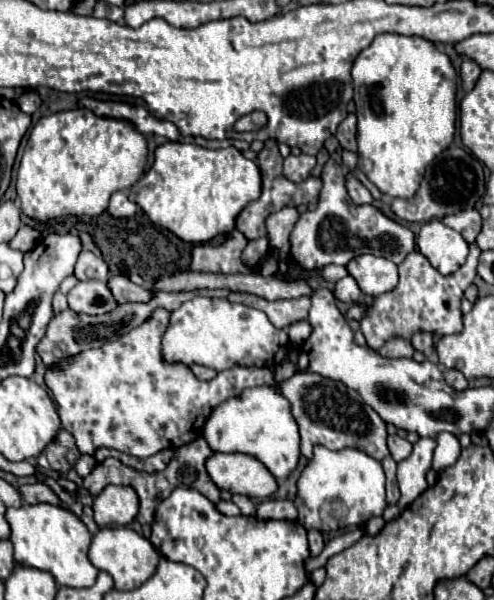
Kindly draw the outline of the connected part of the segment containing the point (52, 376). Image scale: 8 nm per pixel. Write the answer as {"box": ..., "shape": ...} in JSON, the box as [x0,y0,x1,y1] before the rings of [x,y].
{"box":[46,309,274,457],"shape":[[[158,309],[140,327],[122,335],[120,339],[64,359],[58,369],[46,371],[46,385],[56,397],[60,421],[64,429],[74,435],[80,453],[94,455],[98,447],[110,447],[134,457],[150,457],[162,449],[182,447],[202,435],[202,427],[218,403],[240,395],[240,391],[246,387],[274,383],[274,373],[268,367],[232,367],[220,371],[212,381],[198,381],[186,365],[166,365],[160,355],[160,337],[168,327],[168,317],[170,313],[166,309]]]}

